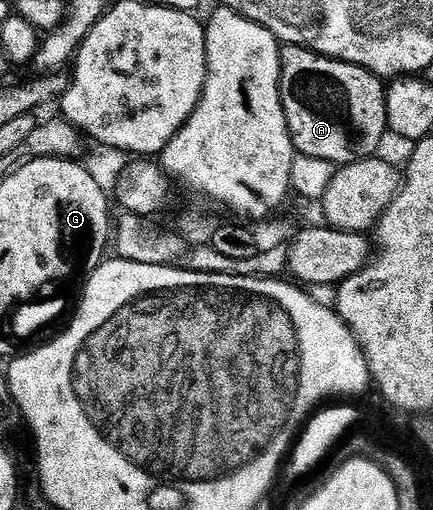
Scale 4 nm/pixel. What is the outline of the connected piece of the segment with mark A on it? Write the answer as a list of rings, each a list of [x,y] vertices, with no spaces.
[[[297,44],[286,45],[281,52],[279,93],[283,99],[287,129],[291,131],[291,141],[295,143],[296,153],[300,156],[325,158],[336,166],[370,160],[382,146],[383,135],[388,135],[384,81],[375,73],[359,68],[356,64],[346,64],[343,60],[320,56],[310,48],[300,48]]]

